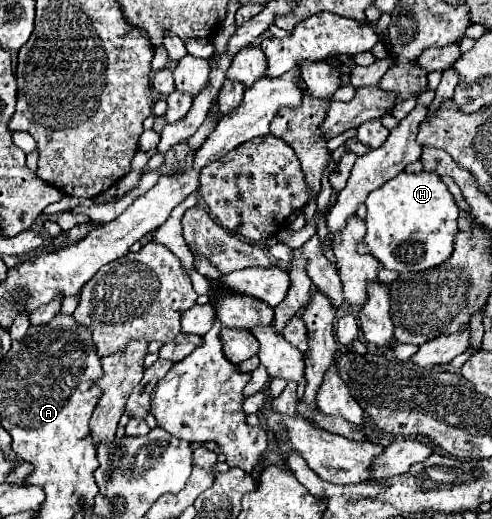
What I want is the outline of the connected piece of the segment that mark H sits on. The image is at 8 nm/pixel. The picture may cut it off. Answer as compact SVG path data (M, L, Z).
M406 173L386 181L366 199L368 233L362 253L372 253L386 269L422 271L442 265L452 255L454 237L458 235L458 205L448 187L436 173Z

